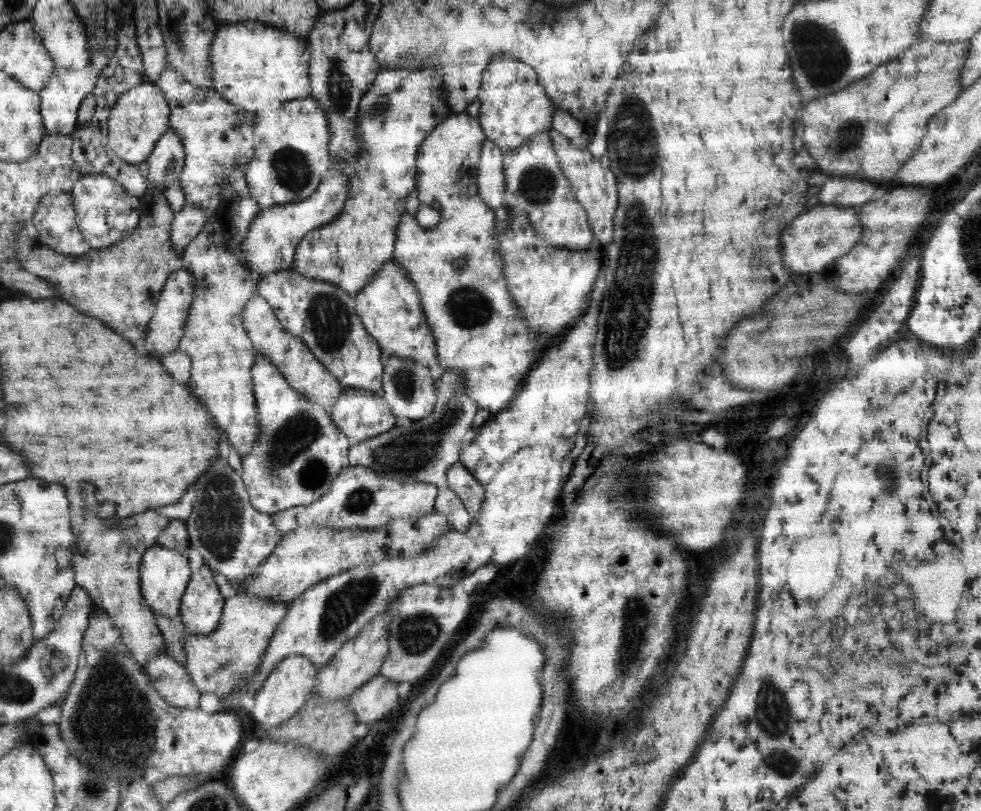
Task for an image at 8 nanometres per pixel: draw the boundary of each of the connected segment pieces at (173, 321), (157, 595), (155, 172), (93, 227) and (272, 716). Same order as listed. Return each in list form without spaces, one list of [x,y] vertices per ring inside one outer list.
[[[184,267],[175,270],[167,278],[160,299],[156,302],[154,316],[149,322],[148,342],[146,342],[148,352],[154,352],[154,354],[160,352],[160,356],[162,356],[162,354],[178,348],[184,332],[185,320],[195,296],[194,290],[196,290],[194,275]]]
[[[158,546],[146,550],[140,564],[140,586],[142,596],[155,614],[176,619],[180,617],[181,600],[191,578],[188,555],[178,549]]]
[[[172,127],[158,139],[152,154],[148,156],[148,177],[160,187],[168,188],[178,181],[184,168],[184,145]]]
[[[81,175],[71,190],[80,233],[92,249],[104,249],[124,240],[132,234],[140,220],[140,198],[130,195],[115,180],[102,175]]]
[[[286,656],[280,660],[270,672],[270,676],[264,680],[260,692],[256,692],[255,705],[251,715],[256,724],[263,728],[276,729],[290,720],[304,706],[311,696],[314,684],[316,684],[318,668],[316,668],[307,656]]]

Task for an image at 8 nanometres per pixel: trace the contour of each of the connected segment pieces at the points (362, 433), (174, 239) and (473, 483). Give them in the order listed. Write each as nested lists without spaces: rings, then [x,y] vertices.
[[[343,388],[329,411],[351,445],[384,434],[395,423],[395,417],[382,393],[361,388]]]
[[[186,203],[182,209],[175,213],[171,224],[171,245],[176,251],[176,255],[183,260],[184,248],[194,240],[205,224],[213,220],[215,216],[208,217],[208,213],[198,205]]]
[[[460,462],[454,464],[447,472],[450,490],[453,490],[464,503],[471,520],[480,516],[485,487],[480,480]]]

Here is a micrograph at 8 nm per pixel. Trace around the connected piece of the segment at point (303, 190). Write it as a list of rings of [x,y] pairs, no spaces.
[[[310,94],[300,102],[288,102],[278,112],[262,112],[256,116],[255,150],[245,172],[251,195],[261,209],[308,198],[319,187],[323,176],[332,168],[330,159],[330,125],[324,107]]]

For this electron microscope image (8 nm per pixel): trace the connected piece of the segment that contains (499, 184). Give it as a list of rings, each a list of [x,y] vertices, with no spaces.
[[[488,139],[482,142],[482,150],[478,160],[477,194],[484,203],[496,210],[505,206],[504,190],[506,190],[506,175],[504,175],[505,154]]]

